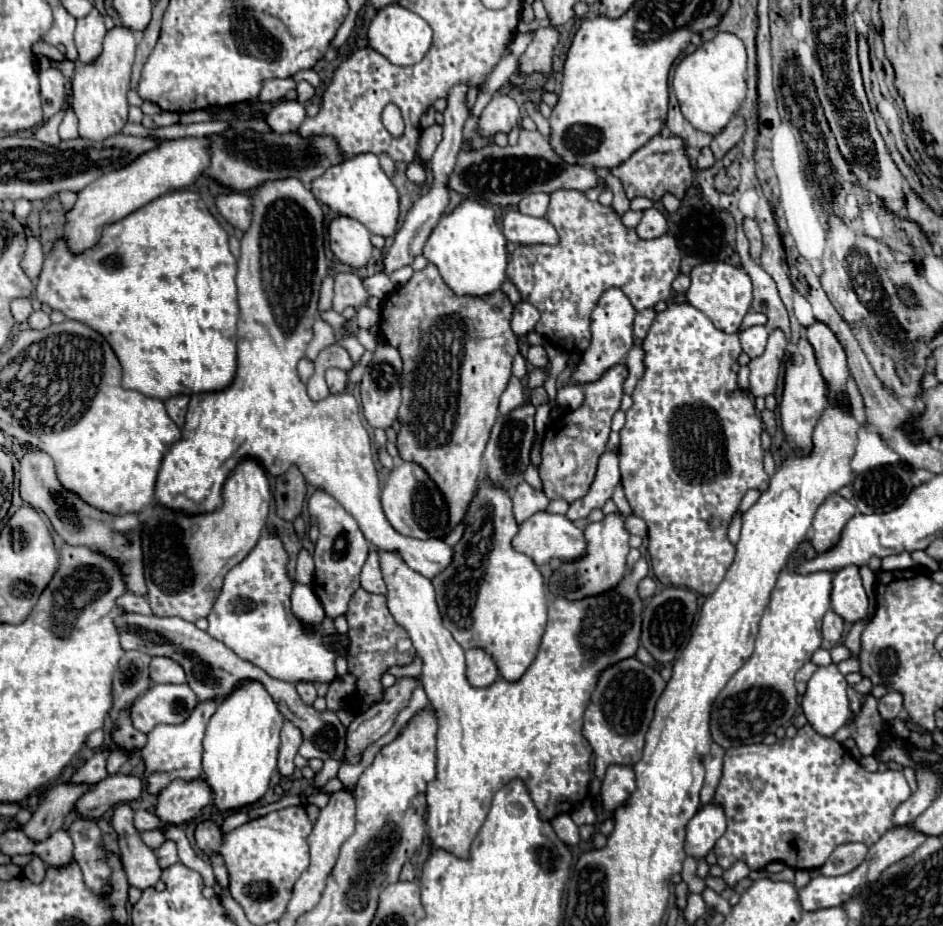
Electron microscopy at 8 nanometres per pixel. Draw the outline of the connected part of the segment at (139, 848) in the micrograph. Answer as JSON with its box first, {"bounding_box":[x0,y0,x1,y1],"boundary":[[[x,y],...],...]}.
{"bounding_box":[112,805,162,889],"boundary":[[[128,805],[116,807],[112,815],[112,827],[118,833],[118,845],[122,851],[122,865],[128,883],[146,889],[154,887],[162,875],[156,853],[142,841],[140,831],[134,827],[134,811]]]}

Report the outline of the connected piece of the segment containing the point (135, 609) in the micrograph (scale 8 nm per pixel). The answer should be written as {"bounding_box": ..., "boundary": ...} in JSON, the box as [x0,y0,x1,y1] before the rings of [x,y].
{"bounding_box":[116,593,150,615],"boundary":[[[124,593],[120,595],[120,599],[116,601],[120,607],[124,607],[124,611],[132,611],[132,613],[142,613],[142,615],[150,615],[150,605],[144,597],[136,597],[132,593]]]}

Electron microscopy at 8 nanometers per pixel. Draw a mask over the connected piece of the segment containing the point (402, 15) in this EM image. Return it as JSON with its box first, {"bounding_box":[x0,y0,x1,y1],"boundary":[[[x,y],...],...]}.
{"bounding_box":[368,3,432,67],"boundary":[[[398,3],[380,9],[368,27],[368,45],[394,65],[406,67],[418,63],[430,49],[430,43],[432,43],[432,29],[428,27],[428,23],[416,13],[400,7]]]}

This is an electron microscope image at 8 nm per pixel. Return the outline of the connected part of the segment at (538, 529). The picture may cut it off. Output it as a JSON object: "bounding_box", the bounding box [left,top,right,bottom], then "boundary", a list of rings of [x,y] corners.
{"bounding_box":[512,513,586,565],"boundary":[[[536,513],[536,515],[532,515],[532,519],[526,519],[520,525],[520,531],[516,533],[516,539],[512,539],[512,547],[516,547],[516,551],[528,555],[536,565],[544,565],[554,557],[564,559],[564,561],[578,559],[580,555],[584,555],[586,541],[584,541],[582,529],[576,527],[572,521],[568,521],[564,515]]]}

